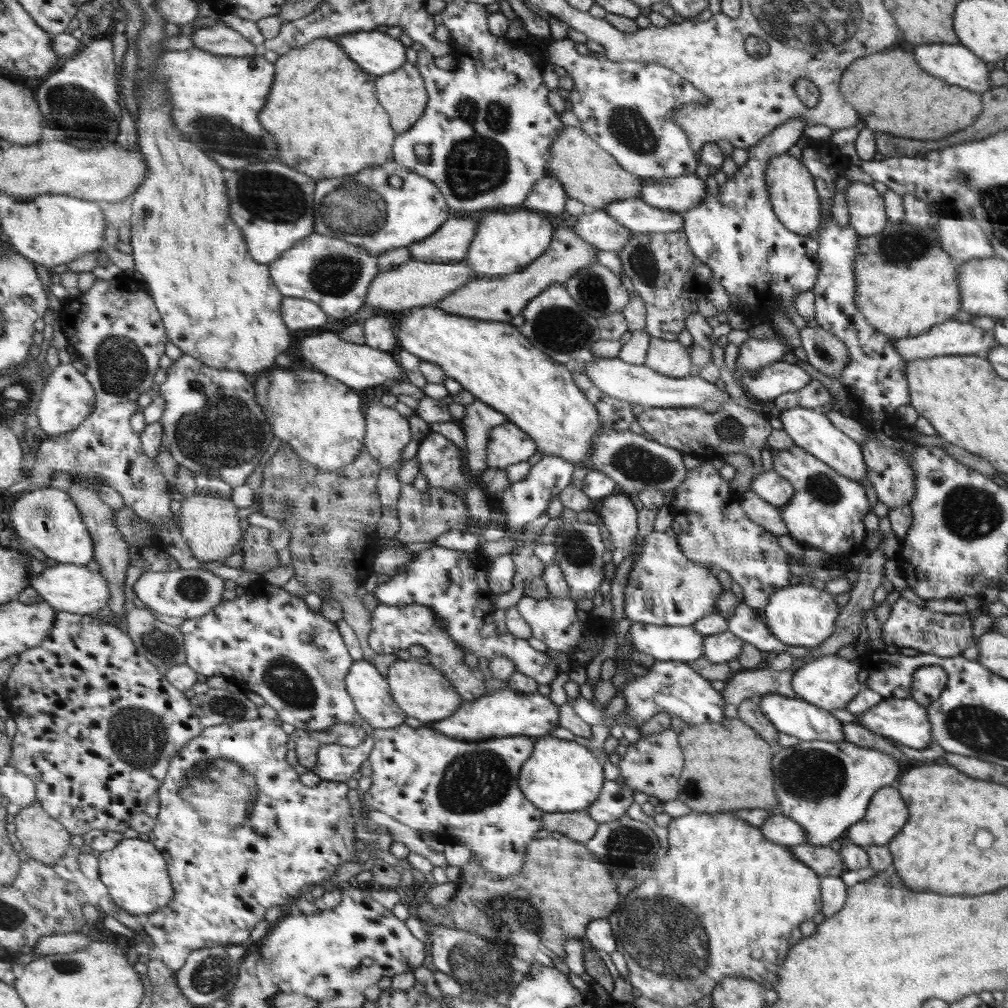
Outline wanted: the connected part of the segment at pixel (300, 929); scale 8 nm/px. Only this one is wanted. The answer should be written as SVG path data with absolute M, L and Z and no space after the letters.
M354 885L345 886L343 901L334 909L314 915L291 914L281 922L274 923L266 934L260 955L270 969L280 993L302 993L320 1003L328 1002L340 994L364 995L368 987L377 984L382 978L392 978L404 972L413 973L424 962L425 944L417 940L405 922L398 920L388 907L375 901L370 887Z

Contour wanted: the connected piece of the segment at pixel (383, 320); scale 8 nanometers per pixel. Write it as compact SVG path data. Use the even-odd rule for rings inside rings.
M378 312L361 324L365 334L365 344L381 351L391 351L398 344L396 336L396 316Z

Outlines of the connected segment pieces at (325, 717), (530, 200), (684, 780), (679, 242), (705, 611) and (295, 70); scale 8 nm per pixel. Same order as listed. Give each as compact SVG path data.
M253 583L245 594L237 599L224 601L208 616L188 619L180 627L185 636L186 662L196 672L206 677L225 675L238 686L256 692L258 696L262 696L266 704L274 708L282 722L288 722L296 729L308 731L324 731L338 722L354 723L365 730L367 737L355 747L336 743L323 744L318 749L318 764L311 771L321 780L345 782L354 772L358 772L364 760L368 760L375 730L358 715L344 684L354 660L348 656L348 650L334 622L328 622L324 616L314 612L306 600L294 596L294 593L288 594L282 587Z
M548 175L534 186L533 192L528 196L522 208L537 210L538 213L558 215L565 210L564 204L568 198L562 183Z
M738 717L692 725L678 735L678 742L685 761L677 799L692 810L718 814L736 808L778 806L770 768L770 744Z
M683 229L676 232L654 232L636 234L628 244L618 252L623 271L630 276L630 282L636 289L638 296L646 303L647 326L651 336L676 341L677 336L685 329L685 320L689 314L698 312L698 295L709 293L709 280L713 278L712 269L690 250L686 234Z
M652 531L644 537L642 551L632 564L632 570L628 574L628 582L624 588L624 614L628 620L634 623L644 623L658 626L690 627L702 617L716 612L717 600L724 592L720 580L716 575L720 572L716 566L700 566L692 562L684 554L683 547L679 545L679 539L669 532Z
M321 37L315 41L309 42L307 45L301 46L299 49L291 50L290 53L279 56L276 60L276 78L273 89L271 90L271 96L267 105L260 112L260 123L264 127L268 126L268 130L272 130L272 136L276 138L276 142L280 142L280 162L286 164L286 166L296 166L296 170L304 170L304 174L312 174L312 178L315 182L319 182L323 178L336 178L340 176L346 176L350 174L359 173L361 170L372 168L375 166L383 165L388 162L388 158L392 156L393 146L392 142L395 142L394 132L392 132L390 115L384 110L383 106L380 106L377 98L376 76L364 71L358 63L354 61L343 50L342 43L336 41L336 39Z

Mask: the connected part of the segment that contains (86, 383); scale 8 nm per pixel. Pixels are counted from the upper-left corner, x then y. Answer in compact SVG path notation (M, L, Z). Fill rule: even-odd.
M76 362L61 364L53 369L43 392L41 405L37 410L39 426L49 436L70 433L82 426L95 412L98 394L95 386L88 380L81 364Z

